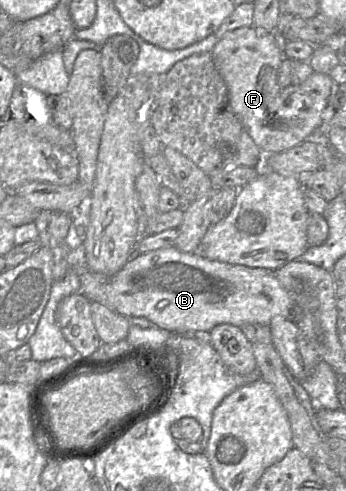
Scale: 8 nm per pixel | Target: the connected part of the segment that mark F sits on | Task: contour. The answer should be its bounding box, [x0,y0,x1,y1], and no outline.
[211,27,325,153]

